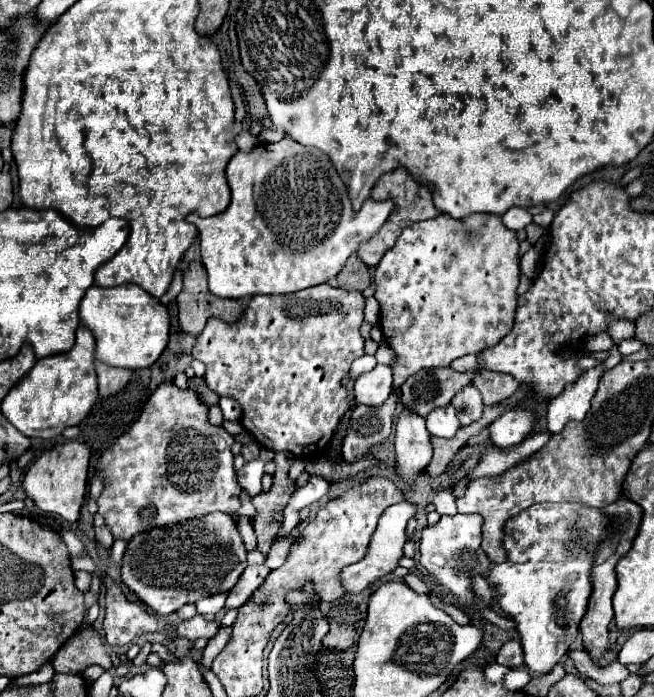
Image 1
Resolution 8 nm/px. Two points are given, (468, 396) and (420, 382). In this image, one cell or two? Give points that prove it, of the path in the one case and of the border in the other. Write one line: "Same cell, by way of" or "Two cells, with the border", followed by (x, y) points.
Two cells, with the border (451, 404), (453, 397), (455, 397), (455, 395), (459, 393), (459, 391), (461, 391), (463, 387), (465, 387), (465, 385), (472, 384)

